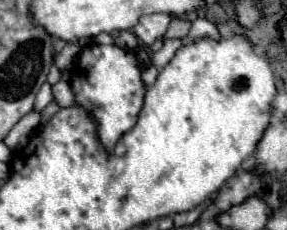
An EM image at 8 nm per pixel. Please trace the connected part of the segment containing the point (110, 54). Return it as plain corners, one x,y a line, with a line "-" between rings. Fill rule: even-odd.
89,43
81,49
81,57
77,61
77,67
71,73
71,89
87,111
93,113
93,117
99,123
99,139
101,143
111,151
111,147
117,143
117,139
129,131
135,121
137,113
143,105
145,85
141,81
141,63
135,57
135,51
125,51
117,45
99,45

